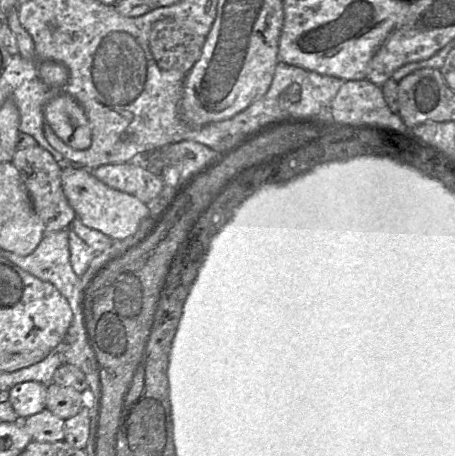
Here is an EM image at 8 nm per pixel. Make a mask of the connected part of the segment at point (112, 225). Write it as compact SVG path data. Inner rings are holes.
M68 163L62 166L61 180L64 194L75 211L76 219L85 226L100 231L114 240L122 240L135 235L145 220L154 220L144 202L107 186L92 174L91 169L73 168L68 166Z

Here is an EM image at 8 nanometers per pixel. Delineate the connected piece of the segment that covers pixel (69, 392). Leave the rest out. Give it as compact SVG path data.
M47 384L46 409L63 420L75 417L83 408L81 392L73 388Z

